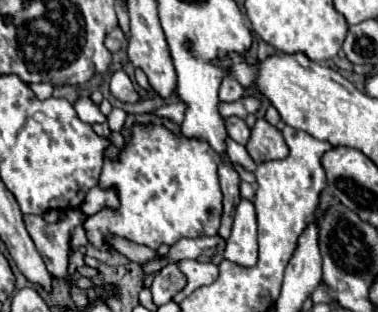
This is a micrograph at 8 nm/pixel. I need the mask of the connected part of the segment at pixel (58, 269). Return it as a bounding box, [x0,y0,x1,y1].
[25,210,85,278]

